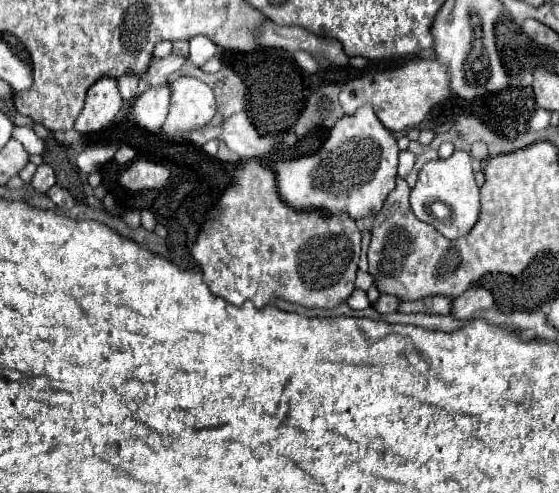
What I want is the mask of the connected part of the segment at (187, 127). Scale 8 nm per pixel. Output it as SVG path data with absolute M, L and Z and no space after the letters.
M178 77L170 83L170 111L160 133L174 139L208 125L214 115L214 91L194 77Z

